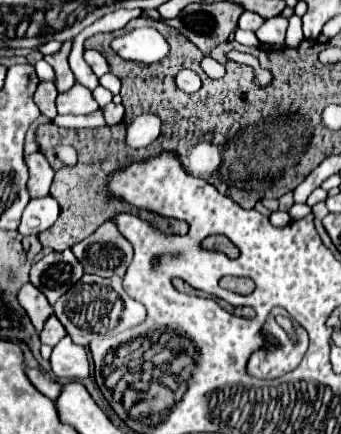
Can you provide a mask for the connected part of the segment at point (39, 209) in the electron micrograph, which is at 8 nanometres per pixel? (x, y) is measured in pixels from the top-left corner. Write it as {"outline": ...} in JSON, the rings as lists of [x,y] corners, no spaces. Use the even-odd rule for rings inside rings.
{"outline":[[[47,196],[47,198],[31,200],[23,212],[19,232],[23,236],[37,236],[39,232],[55,224],[57,216],[59,216],[59,204],[55,202],[55,198]]]}

